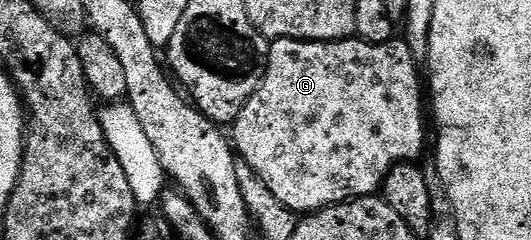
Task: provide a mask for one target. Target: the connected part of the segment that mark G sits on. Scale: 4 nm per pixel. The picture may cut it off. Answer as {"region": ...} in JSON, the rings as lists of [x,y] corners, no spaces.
{"region":[[[352,37],[349,39],[341,39],[333,43],[323,43],[319,39],[277,39],[270,44],[267,53],[267,68],[263,74],[263,80],[259,83],[258,89],[253,93],[253,97],[249,97],[249,101],[245,105],[245,109],[241,109],[239,116],[235,118],[233,130],[235,130],[235,139],[233,135],[233,147],[237,152],[238,158],[242,162],[248,163],[253,169],[253,173],[257,173],[257,177],[261,177],[261,181],[265,181],[265,185],[269,185],[269,193],[273,193],[273,197],[277,197],[277,201],[281,201],[281,205],[285,205],[291,211],[296,213],[314,213],[322,209],[322,207],[331,207],[334,203],[346,203],[348,199],[365,199],[374,196],[380,190],[385,181],[385,177],[390,173],[393,168],[399,163],[410,163],[418,160],[419,154],[423,151],[423,146],[428,146],[429,135],[427,139],[427,127],[423,124],[423,107],[425,111],[425,91],[419,88],[419,71],[421,75],[421,67],[417,64],[417,56],[411,51],[411,47],[403,37],[393,37],[387,43],[366,43],[364,39]]]}

